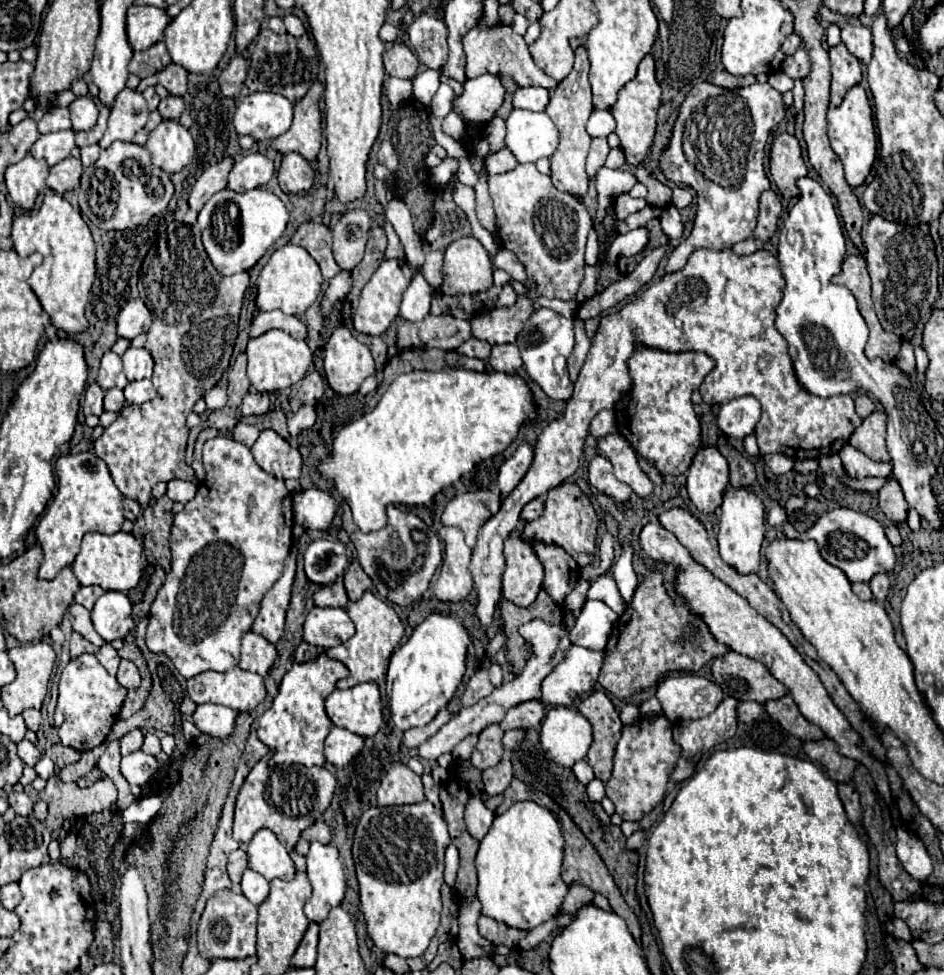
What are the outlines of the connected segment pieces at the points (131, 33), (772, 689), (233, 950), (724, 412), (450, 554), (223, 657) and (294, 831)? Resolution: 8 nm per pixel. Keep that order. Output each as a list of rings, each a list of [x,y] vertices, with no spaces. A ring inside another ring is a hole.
[[[131,6],[127,10],[127,38],[129,38],[131,48],[135,52],[151,48],[155,42],[159,42],[163,38],[163,30],[167,28],[169,22],[171,22],[171,18],[167,16],[165,10],[159,10],[155,6]]]
[[[737,652],[715,658],[711,672],[723,694],[741,702],[755,700],[765,704],[769,700],[779,700],[789,692],[761,662]]]
[[[233,890],[215,892],[205,906],[199,922],[199,952],[203,958],[247,958],[255,956],[255,926],[257,926],[257,906],[251,904],[243,894]]]
[[[741,396],[719,408],[715,424],[729,438],[745,438],[755,430],[759,416],[759,402],[753,396]]]
[[[443,526],[439,530],[439,538],[445,542],[445,558],[433,590],[443,602],[465,600],[473,588],[473,578],[469,572],[471,548],[465,544],[459,528]]]
[[[225,436],[207,440],[203,446],[203,466],[207,478],[199,484],[197,496],[185,504],[183,512],[175,514],[169,538],[173,554],[171,572],[155,596],[145,636],[149,652],[169,656],[183,678],[207,670],[229,672],[237,664],[241,636],[251,630],[263,594],[283,574],[283,562],[293,542],[291,494],[283,480],[277,480],[255,464],[247,446]]]
[[[265,756],[249,772],[237,796],[233,838],[237,842],[247,844],[257,830],[269,828],[275,832],[275,836],[285,848],[295,848],[301,832],[309,828],[317,818],[321,818],[325,808],[331,804],[333,790],[335,790],[335,776],[329,770],[319,766],[307,768],[295,764],[287,768],[271,768],[269,756]]]

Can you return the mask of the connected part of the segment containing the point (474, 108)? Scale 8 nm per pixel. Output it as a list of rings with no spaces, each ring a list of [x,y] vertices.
[[[483,74],[475,80],[467,80],[463,84],[463,92],[453,98],[453,112],[459,114],[463,122],[467,122],[467,152],[475,148],[477,136],[485,136],[485,126],[503,104],[503,94],[505,88],[499,76]]]

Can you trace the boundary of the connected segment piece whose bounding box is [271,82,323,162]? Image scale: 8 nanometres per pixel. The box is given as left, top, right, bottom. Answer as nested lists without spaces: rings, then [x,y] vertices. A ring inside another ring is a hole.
[[[315,82],[303,100],[295,104],[295,118],[293,126],[271,140],[271,148],[277,152],[297,152],[307,162],[313,162],[319,148],[321,148],[321,110],[319,100],[323,94],[323,86]]]

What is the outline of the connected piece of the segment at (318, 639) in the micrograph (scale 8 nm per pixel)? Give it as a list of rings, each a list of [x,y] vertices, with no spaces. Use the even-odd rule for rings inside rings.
[[[311,608],[311,612],[305,618],[303,626],[303,638],[319,646],[323,650],[329,650],[333,646],[339,646],[347,642],[355,634],[355,624],[347,616],[343,608]]]

